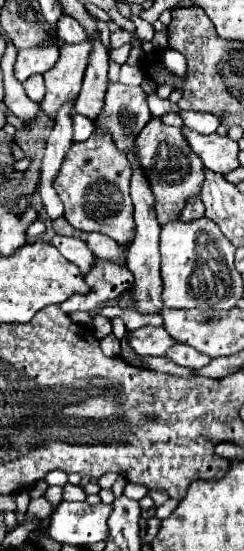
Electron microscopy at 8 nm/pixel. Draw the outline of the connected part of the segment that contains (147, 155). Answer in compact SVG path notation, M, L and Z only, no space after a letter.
M152 117L146 123L146 129L136 139L136 149L140 157L140 165L144 167L150 187L156 197L156 213L160 223L168 223L182 211L184 203L192 195L200 195L200 185L204 179L204 165L202 161L190 151L184 135L180 129L166 125L160 117Z

